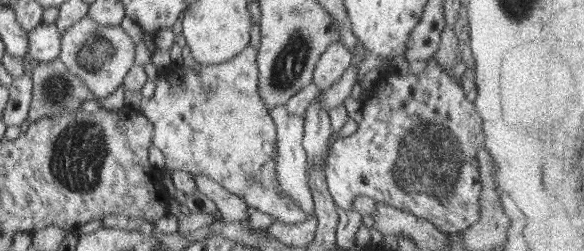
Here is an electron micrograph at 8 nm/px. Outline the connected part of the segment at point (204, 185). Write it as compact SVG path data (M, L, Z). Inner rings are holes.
M197 175L197 189L217 205L218 211L221 212L224 221L241 222L248 221L249 213L248 206L243 199L236 197L220 187L216 182L213 182L205 175Z

